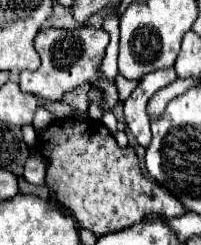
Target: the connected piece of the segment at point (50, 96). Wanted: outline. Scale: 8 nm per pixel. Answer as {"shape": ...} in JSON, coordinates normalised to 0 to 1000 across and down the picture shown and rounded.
{"shape":[[[209,118],[199,143],[179,143],[169,159],[169,192],[199,216],[209,265],[189,290],[119,290],[90,314],[100,363],[119,380],[159,380],[179,388],[199,412],[308,412],[318,380],[368,371],[378,355],[398,355],[418,331],[438,331],[443,347],[488,347],[517,376],[517,420],[507,437],[453,429],[438,441],[438,473],[468,490],[498,490],[512,461],[547,453],[577,420],[587,420],[587,380],[567,331],[507,322],[488,310],[488,257],[517,233],[517,200],[537,184],[547,151],[517,118],[378,118],[378,127],[328,127],[328,118]]]}

